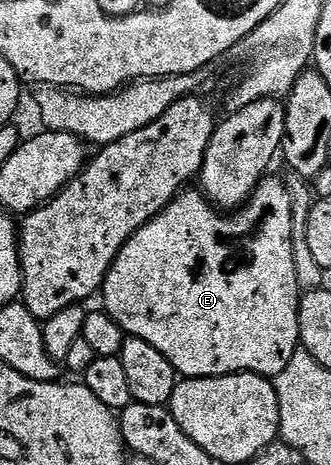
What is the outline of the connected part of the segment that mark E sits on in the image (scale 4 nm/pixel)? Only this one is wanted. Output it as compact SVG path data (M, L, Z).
M274 174L260 180L253 190L250 198L242 208L224 214L213 207L210 200L202 191L184 190L178 196L172 198L169 206L161 210L148 224L141 226L141 230L134 232L121 246L117 258L111 264L107 276L103 279L101 297L102 307L114 318L117 326L128 337L136 336L141 342L149 342L153 350L165 354L169 362L174 366L176 373L183 378L196 376L228 376L234 372L252 372L258 376L274 378L289 366L289 358L300 351L299 342L299 298L301 289L297 282L297 270L293 262L293 212L291 210L291 192L286 183L282 184Z

